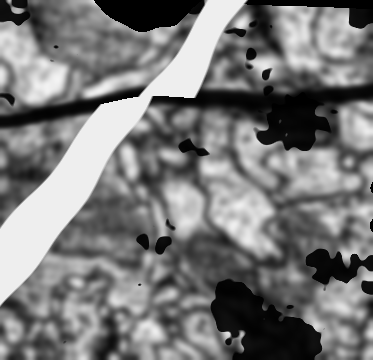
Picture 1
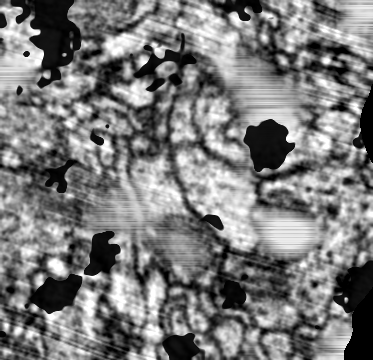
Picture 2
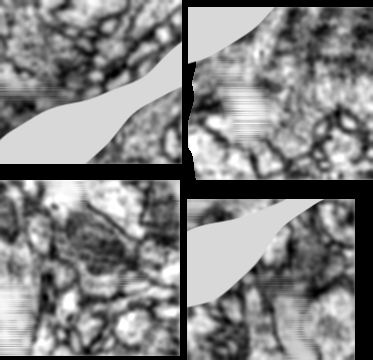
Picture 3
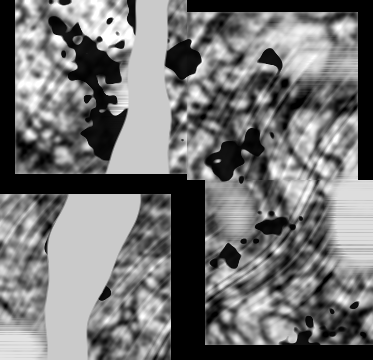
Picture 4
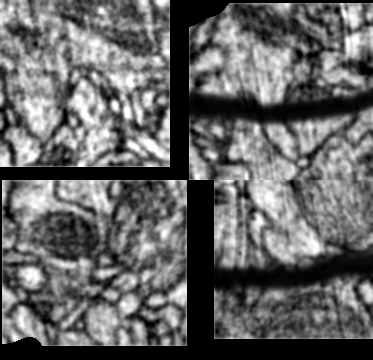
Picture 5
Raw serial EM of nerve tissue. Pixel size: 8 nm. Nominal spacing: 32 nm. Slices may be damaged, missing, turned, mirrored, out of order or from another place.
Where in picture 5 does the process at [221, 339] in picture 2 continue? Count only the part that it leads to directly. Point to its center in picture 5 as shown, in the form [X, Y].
[102, 322]

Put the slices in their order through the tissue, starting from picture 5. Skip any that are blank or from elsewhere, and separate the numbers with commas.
5, 3, 4, 1, 2

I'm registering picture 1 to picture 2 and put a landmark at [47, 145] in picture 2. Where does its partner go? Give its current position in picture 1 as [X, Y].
[40, 144]

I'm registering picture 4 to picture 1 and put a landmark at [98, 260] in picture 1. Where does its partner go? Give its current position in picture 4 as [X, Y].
[213, 238]

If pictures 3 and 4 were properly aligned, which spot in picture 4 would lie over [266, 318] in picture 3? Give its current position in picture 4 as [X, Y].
[281, 133]

